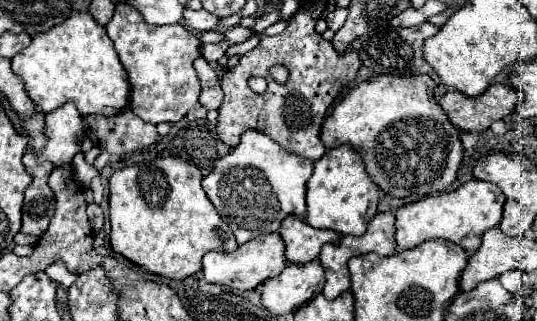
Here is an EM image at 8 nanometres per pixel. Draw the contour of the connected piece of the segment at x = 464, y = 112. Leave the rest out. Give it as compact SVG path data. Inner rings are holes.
M493 83L479 97L467 97L457 91L447 91L439 103L457 129L483 133L493 121L513 113L517 101L521 101L521 93L517 93L517 89Z

